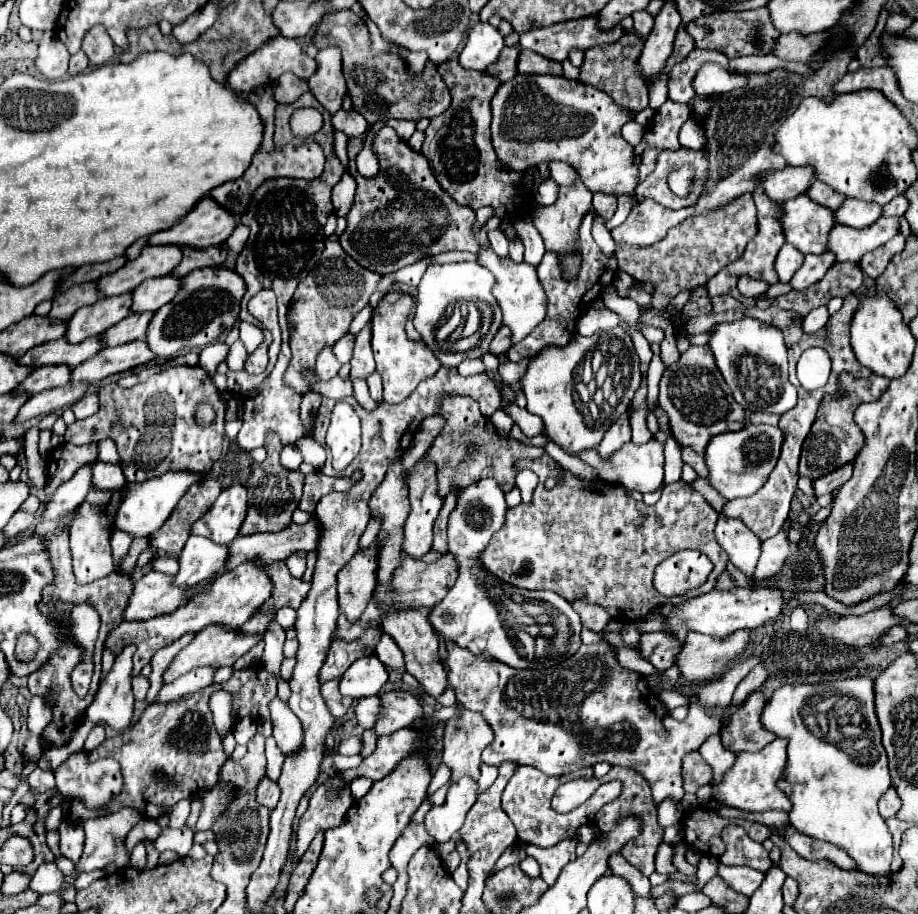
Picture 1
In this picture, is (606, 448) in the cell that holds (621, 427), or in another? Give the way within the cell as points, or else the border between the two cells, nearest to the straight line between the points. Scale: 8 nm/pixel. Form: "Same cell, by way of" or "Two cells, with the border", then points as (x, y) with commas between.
Same cell, by way of (619, 439)

